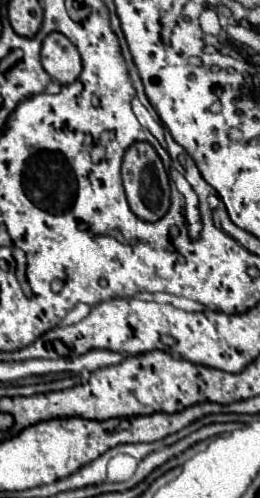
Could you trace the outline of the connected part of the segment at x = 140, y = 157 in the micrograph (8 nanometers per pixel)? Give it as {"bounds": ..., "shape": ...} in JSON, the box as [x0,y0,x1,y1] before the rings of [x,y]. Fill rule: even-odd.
{"bounds":[121,142,169,222],"shape":[[[135,142],[127,148],[123,156],[123,166],[121,166],[121,176],[123,176],[123,186],[127,194],[127,202],[135,216],[147,222],[155,222],[163,218],[169,210],[169,178],[165,172],[165,166],[155,152],[155,148],[149,142]]]}

